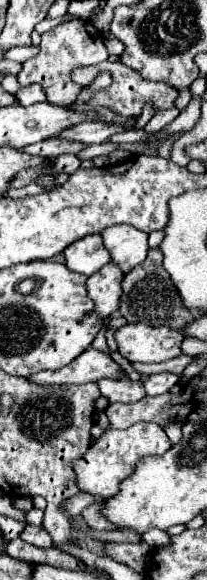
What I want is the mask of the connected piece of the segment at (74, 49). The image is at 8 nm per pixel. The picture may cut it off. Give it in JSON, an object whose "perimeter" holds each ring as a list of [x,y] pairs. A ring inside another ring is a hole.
{"perimeter":[[[72,19],[68,23],[58,25],[56,29],[42,33],[42,43],[40,51],[36,57],[28,59],[22,63],[22,71],[18,73],[18,83],[20,87],[28,87],[32,83],[42,85],[46,93],[46,101],[52,105],[72,105],[82,91],[80,85],[76,85],[70,79],[70,73],[74,67],[80,65],[98,65],[100,61],[108,59],[108,51],[102,41],[102,33],[92,25],[92,21],[82,21],[82,19]]]}

